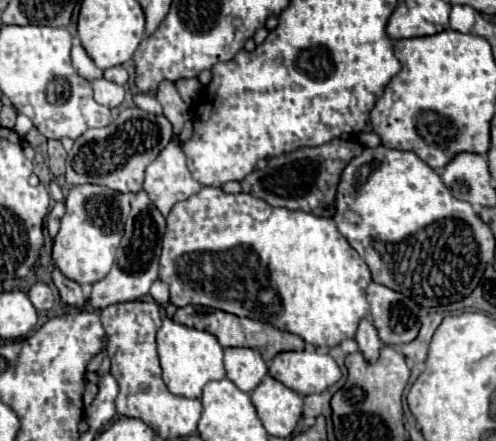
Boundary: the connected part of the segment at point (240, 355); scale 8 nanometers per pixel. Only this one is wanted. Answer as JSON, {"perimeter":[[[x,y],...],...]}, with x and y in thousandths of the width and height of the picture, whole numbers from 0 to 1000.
{"perimeter":[[[452,791],[452,837],[456,855],[496,891],[512,887],[540,846],[528,805],[508,791]]]}

